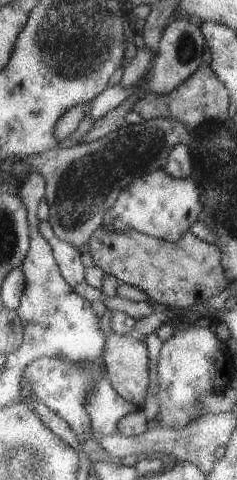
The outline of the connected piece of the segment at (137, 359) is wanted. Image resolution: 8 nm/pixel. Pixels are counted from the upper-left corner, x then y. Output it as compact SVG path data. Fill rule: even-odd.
M111 334L104 343L102 360L106 371L105 377L109 380L112 388L125 401L130 401L137 409L143 409L147 386L149 385L148 369L149 358L147 356L147 346L129 334Z

